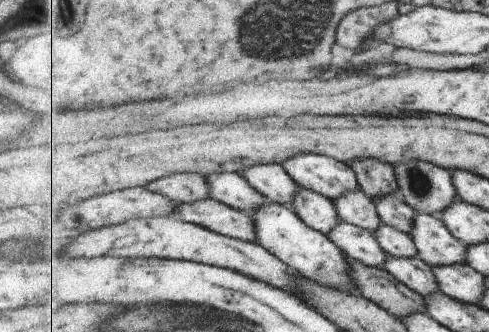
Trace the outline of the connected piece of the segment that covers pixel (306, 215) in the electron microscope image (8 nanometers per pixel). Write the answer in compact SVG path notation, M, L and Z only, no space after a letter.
M299 188L291 207L309 225L309 228L328 235L339 222L339 215L332 200L306 188Z

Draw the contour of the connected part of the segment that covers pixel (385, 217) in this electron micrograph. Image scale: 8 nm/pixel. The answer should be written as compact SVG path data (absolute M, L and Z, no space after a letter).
M399 193L381 196L381 198L374 199L374 202L383 223L391 228L397 228L399 232L413 234L413 222L417 220L417 212Z

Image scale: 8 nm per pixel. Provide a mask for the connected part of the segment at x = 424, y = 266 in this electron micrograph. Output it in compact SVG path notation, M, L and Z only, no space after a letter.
M387 253L387 262L383 264L383 269L424 297L443 294L437 274L433 272L433 267L418 256L401 258Z

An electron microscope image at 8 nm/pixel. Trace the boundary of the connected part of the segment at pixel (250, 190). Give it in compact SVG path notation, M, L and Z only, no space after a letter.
M235 171L217 173L207 178L211 186L211 197L237 210L254 213L263 204L268 203L268 199L261 192L257 192L257 188L253 188L241 173Z

